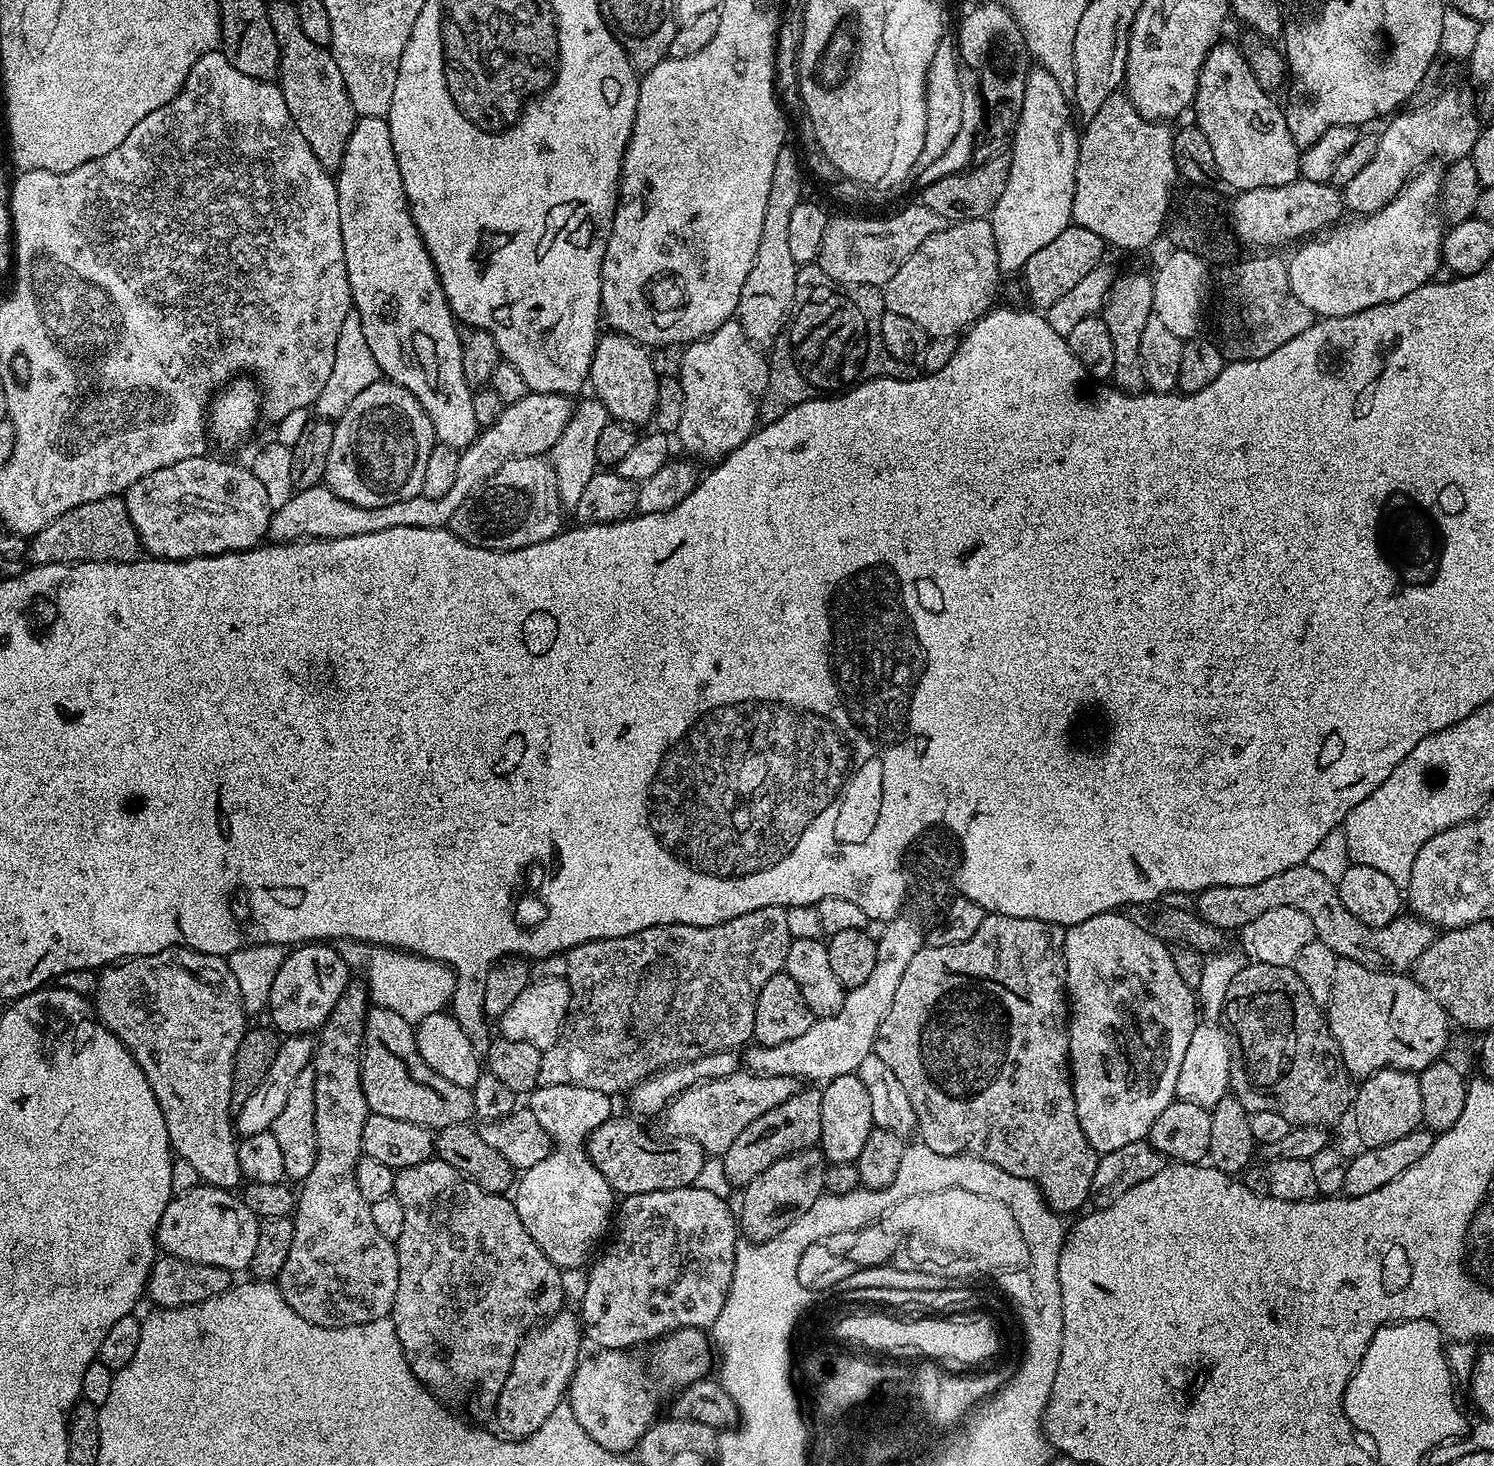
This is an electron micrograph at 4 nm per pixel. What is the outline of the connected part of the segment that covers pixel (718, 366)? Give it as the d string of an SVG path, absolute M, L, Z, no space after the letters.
M735 319L726 321L700 340L693 340L681 352L684 353L680 356L678 377L685 402L678 439L689 457L719 462L738 450L758 427L760 399L768 381L768 360L746 338Z

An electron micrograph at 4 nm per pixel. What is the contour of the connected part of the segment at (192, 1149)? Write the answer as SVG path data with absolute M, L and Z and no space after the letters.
M167 948L158 954L149 956L133 956L127 960L121 960L111 966L105 967L99 973L97 990L94 995L94 1007L96 1015L103 1024L120 1039L130 1050L130 1054L136 1059L136 1065L146 1074L146 1082L150 1082L150 1090L154 1090L154 1098L158 1098L158 1106L162 1110L162 1118L166 1122L166 1134L168 1143L175 1155L181 1160L190 1162L198 1169L201 1181L205 1185L214 1188L227 1188L236 1190L241 1187L242 1177L238 1166L238 1140L234 1135L234 1105L232 1103L232 1079L234 1078L234 1058L238 1054L238 1046L242 1042L250 1020L246 1015L242 993L238 988L238 981L230 970L227 959L214 954L202 954L193 948Z

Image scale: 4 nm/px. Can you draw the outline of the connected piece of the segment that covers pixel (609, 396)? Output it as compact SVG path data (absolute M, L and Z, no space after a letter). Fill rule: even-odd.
M604 334L596 341L592 365L588 371L591 387L596 387L595 399L606 406L609 417L625 426L648 424L655 414L661 377L648 357L649 349L629 336Z

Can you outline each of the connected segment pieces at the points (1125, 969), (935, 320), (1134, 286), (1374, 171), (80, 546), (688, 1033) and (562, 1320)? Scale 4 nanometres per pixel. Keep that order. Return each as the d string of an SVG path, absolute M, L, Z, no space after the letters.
M1100 912L1094 918L1086 918L1086 922L1071 925L1063 933L1064 947L1064 983L1070 1015L1068 1017L1068 1058L1072 1073L1072 1089L1074 1090L1074 1106L1078 1110L1078 1122L1082 1126L1082 1134L1090 1142L1090 1146L1098 1154L1118 1150L1121 1146L1130 1146L1130 1142L1145 1139L1154 1126L1154 1118L1166 1110L1176 1099L1178 1086L1178 1069L1182 1066L1182 1058L1186 1055L1186 1045L1190 1042L1190 1034L1194 1034L1198 1023L1197 993L1186 982L1174 966L1174 958L1168 953L1169 945L1155 936L1148 934L1134 922L1128 920L1127 915L1115 912Z
M988 218L978 220L957 220L949 223L942 230L930 234L902 266L898 266L898 274L883 285L882 295L884 307L894 314L903 314L906 318L922 326L929 338L937 336L955 337L972 327L985 312L993 307L992 299L996 296L996 287L1002 280L998 264L998 250L995 249L994 230Z
M1128 272L1121 280L1119 277L1113 283L1108 292L1108 299L1104 302L1102 319L1106 322L1106 330L1110 330L1110 342L1114 342L1114 370L1110 380L1122 392L1135 394L1145 391L1140 347L1142 346L1142 330L1154 314L1153 302L1152 276L1144 272Z
M1449 86L1444 93L1425 108L1409 107L1387 121L1379 133L1378 150L1362 171L1342 189L1344 207L1349 213L1357 212L1363 218L1378 211L1394 199L1414 173L1429 163L1431 156L1445 156L1445 161L1463 160L1471 153L1478 131L1474 96Z
M120 496L98 498L82 506L67 510L54 522L41 528L26 544L26 556L33 565L38 564L85 564L113 560L129 564L141 559L140 535L130 522L126 502Z
M762 906L762 910L754 910L750 914L730 918L730 922L722 922L718 926L655 924L652 928L638 930L622 938L606 938L574 946L566 953L566 979L570 986L570 1006L564 1024L560 1027L558 1042L554 1042L554 1046L542 1051L540 1084L586 1086L586 1090L602 1090L602 1094L615 1097L616 1092L627 1093L635 1084L641 1084L647 1076L653 1076L655 1072L661 1072L664 1068L673 1068L676 1064L685 1064L706 1054L743 1049L753 1039L754 1010L758 1002L758 994L762 994L762 986L766 986L766 981L770 977L784 971L786 950L791 946L792 941L790 926L786 926L785 909L778 906Z
M561 1310L548 1317L539 1326L532 1329L514 1354L514 1366L510 1366L510 1378L496 1399L494 1421L501 1437L510 1440L524 1440L538 1426L548 1423L554 1406L565 1399L576 1365L582 1359L582 1329L580 1317L575 1311Z

